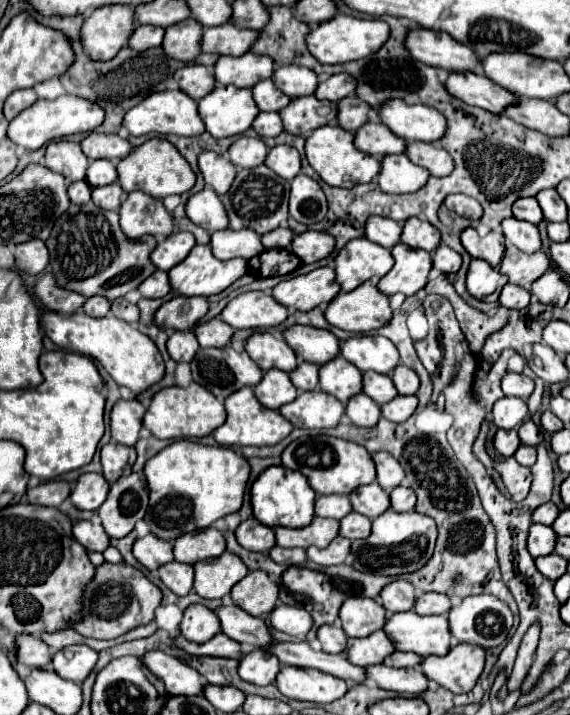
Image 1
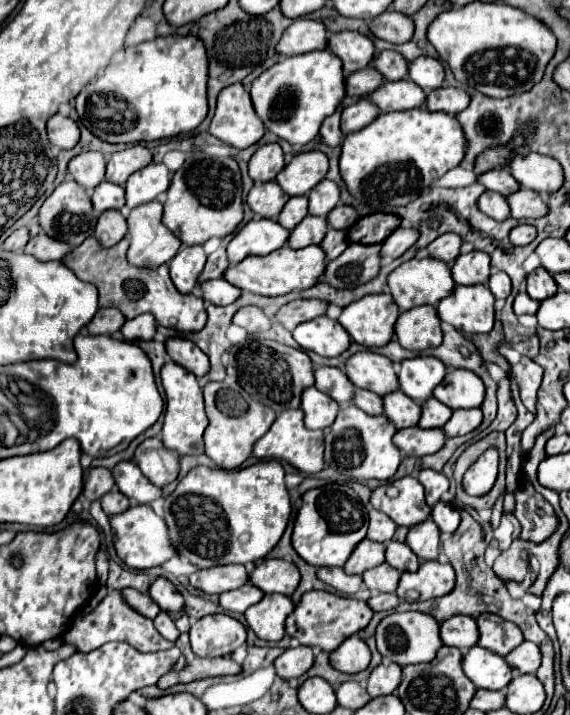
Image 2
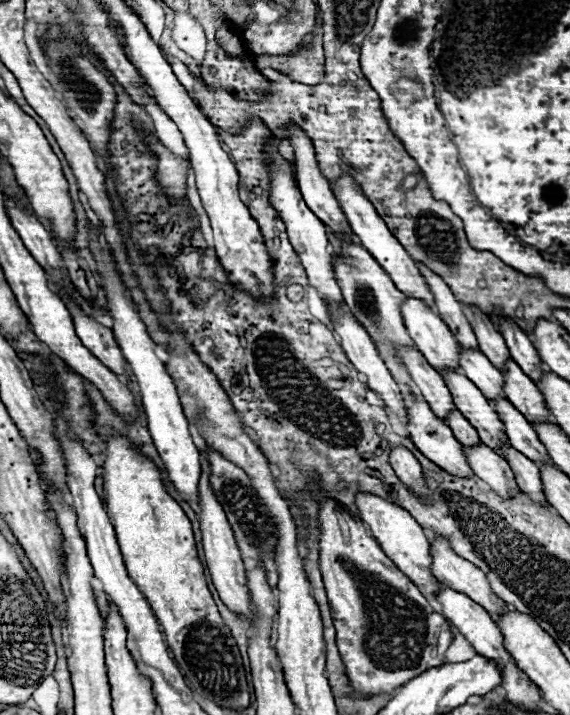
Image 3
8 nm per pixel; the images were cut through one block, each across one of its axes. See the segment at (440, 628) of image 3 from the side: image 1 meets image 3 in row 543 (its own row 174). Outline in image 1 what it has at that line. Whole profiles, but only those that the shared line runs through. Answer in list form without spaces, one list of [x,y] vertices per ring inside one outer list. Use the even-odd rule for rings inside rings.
[[[322,126],[306,138],[306,158],[326,184],[338,186],[338,188],[352,188],[356,184],[374,180],[374,176],[378,174],[380,160],[376,160],[366,152],[356,150],[352,140],[354,140],[352,132],[346,132],[340,126]]]

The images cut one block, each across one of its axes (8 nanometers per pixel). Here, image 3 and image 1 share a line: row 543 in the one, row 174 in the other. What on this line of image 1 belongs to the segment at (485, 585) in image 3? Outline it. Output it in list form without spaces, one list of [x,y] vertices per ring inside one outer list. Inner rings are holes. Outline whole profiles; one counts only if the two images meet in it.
[[[408,142],[404,152],[414,164],[424,166],[432,176],[448,176],[454,170],[452,156],[438,144],[430,142]]]

